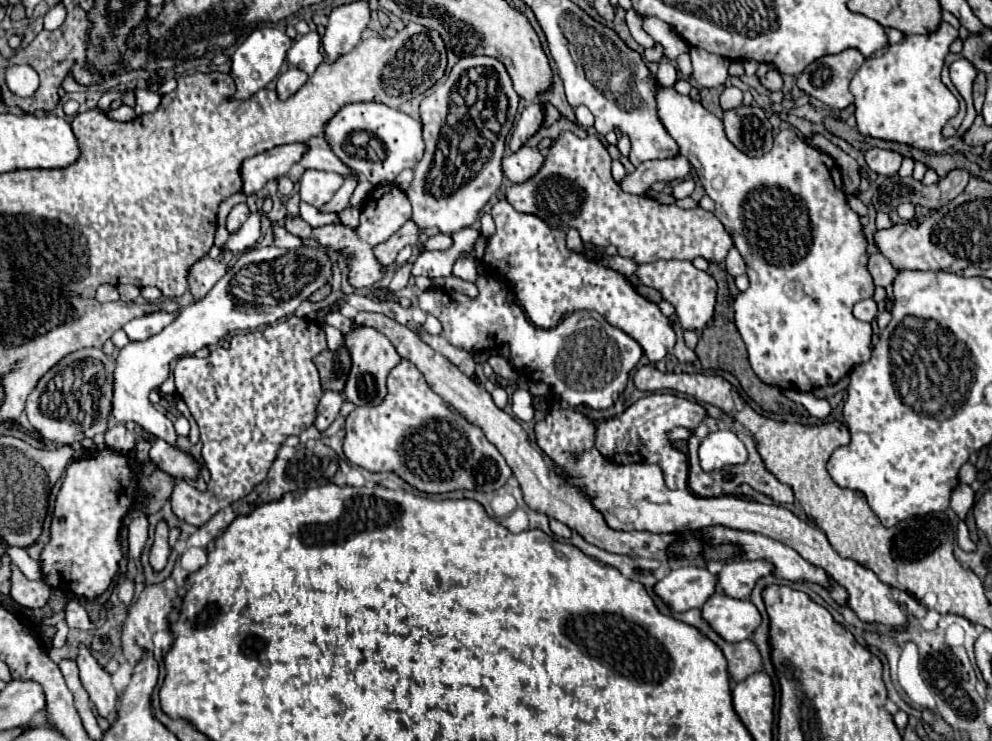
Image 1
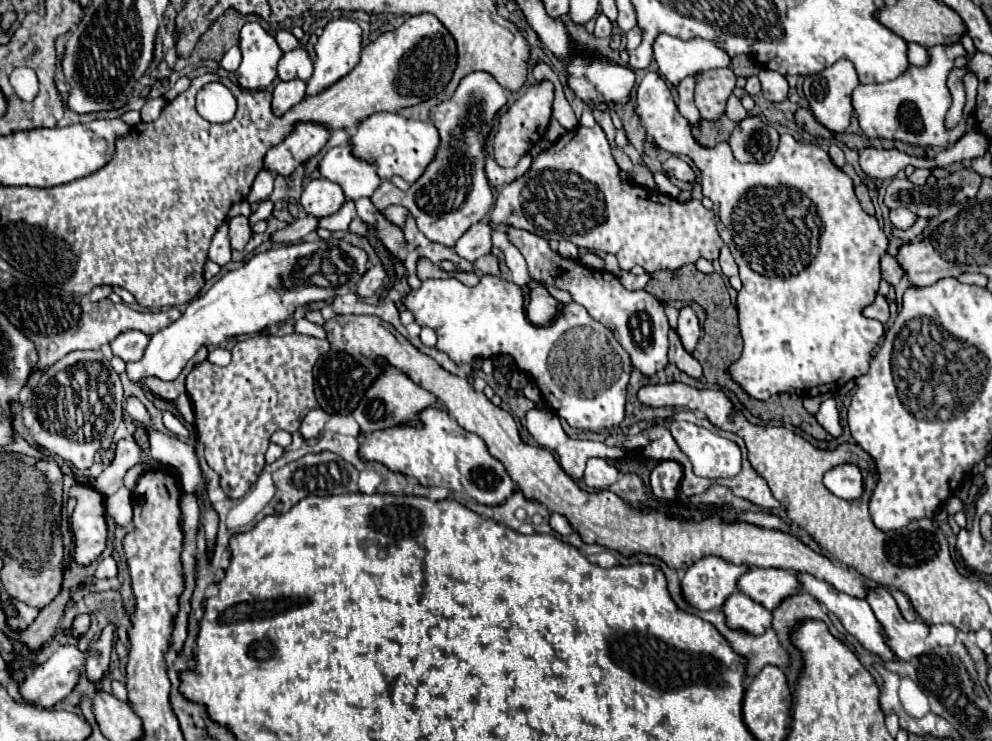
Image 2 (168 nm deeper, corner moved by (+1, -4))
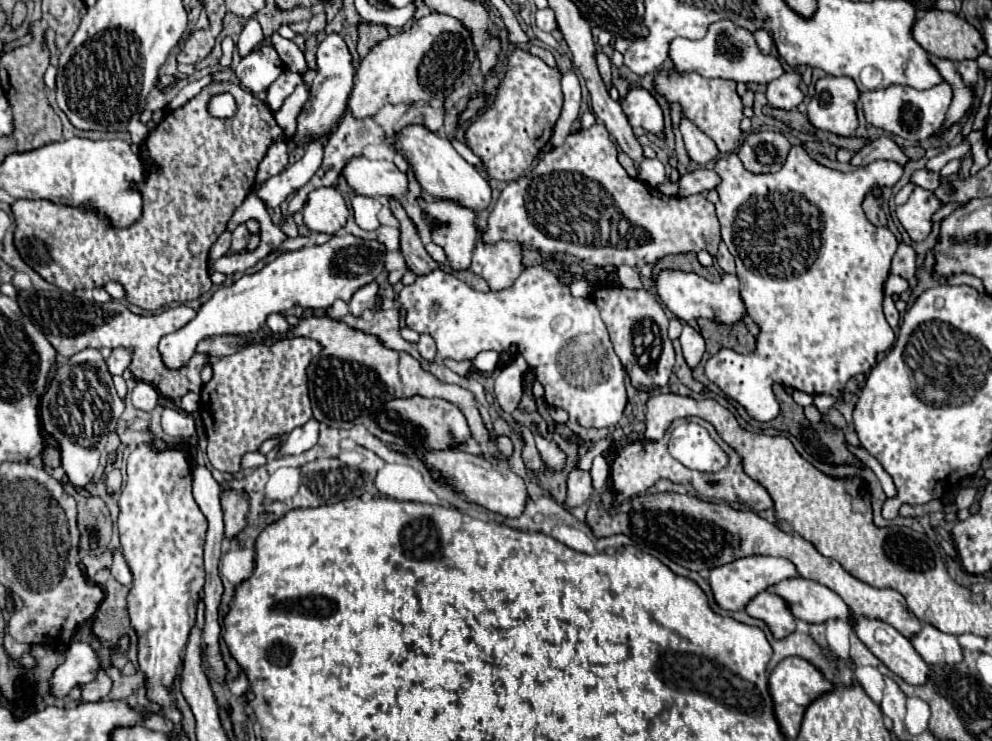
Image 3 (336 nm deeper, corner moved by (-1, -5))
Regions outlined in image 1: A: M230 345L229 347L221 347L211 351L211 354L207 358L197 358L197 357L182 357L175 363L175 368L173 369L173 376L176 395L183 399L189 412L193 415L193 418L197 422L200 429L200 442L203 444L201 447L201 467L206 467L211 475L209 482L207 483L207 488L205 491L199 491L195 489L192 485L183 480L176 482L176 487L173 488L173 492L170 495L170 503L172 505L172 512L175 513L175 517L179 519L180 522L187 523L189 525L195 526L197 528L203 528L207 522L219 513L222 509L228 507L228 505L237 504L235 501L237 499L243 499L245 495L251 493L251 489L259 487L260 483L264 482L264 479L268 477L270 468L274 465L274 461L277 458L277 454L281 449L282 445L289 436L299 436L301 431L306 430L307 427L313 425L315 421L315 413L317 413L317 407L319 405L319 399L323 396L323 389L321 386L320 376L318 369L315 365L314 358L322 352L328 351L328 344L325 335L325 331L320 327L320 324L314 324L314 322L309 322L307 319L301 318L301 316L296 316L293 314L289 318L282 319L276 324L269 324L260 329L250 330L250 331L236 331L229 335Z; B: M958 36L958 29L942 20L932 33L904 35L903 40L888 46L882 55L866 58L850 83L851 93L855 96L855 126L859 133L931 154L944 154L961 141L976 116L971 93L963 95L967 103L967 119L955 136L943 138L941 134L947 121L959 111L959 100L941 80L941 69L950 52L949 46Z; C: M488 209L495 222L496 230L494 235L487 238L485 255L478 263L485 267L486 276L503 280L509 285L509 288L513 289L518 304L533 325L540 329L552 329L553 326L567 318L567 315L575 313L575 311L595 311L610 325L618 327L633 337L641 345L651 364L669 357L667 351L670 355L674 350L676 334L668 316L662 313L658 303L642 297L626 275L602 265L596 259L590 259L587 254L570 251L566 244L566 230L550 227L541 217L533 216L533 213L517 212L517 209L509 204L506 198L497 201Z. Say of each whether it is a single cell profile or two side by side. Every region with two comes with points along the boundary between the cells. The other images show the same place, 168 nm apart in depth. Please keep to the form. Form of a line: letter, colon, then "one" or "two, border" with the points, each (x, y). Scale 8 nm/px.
A: one
B: one
C: one

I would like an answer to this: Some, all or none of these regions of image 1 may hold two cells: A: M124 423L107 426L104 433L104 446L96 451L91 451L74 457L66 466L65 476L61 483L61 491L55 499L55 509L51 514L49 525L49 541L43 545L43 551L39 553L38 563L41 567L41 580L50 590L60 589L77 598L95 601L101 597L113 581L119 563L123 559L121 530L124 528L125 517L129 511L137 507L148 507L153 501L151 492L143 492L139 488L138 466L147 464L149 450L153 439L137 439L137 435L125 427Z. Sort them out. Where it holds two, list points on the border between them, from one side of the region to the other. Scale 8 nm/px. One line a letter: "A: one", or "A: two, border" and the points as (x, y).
A: two, border (137, 439), (127, 451), (105, 447)

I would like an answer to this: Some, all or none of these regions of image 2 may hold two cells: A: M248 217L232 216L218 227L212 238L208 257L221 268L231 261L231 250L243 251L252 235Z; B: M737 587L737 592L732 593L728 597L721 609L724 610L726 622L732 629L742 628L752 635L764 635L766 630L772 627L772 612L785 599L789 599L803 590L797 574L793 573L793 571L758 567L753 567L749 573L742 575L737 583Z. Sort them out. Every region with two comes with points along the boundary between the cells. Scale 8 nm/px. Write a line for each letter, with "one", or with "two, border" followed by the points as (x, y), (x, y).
A: two, border (228, 221), (228, 238), (231, 249)
B: two, border (738, 590), (761, 603), (771, 612)

